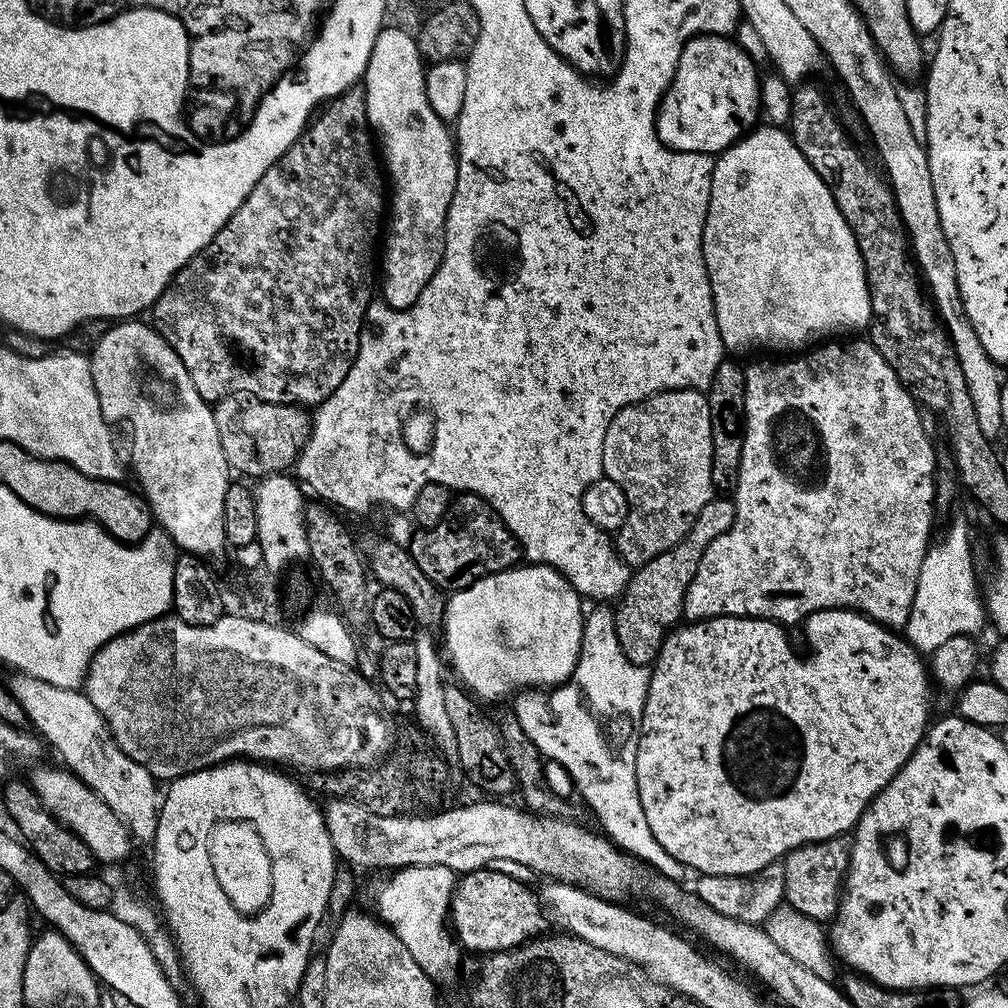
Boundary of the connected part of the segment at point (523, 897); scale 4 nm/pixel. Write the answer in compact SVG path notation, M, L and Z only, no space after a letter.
M492 866L479 868L457 879L452 892L450 928L461 949L468 951L469 948L479 954L505 952L527 940L537 939L550 924L539 895L531 892L522 881L496 870Z

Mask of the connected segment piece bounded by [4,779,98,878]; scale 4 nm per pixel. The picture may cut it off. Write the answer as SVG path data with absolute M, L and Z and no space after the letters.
M11 780L7 781L9 784L4 788L4 808L8 811L9 818L16 823L15 831L19 839L27 845L32 855L38 857L51 872L61 878L92 872L98 861L92 855L90 846L86 846L82 838L75 836L61 820L50 814L50 810L46 810L46 806L40 804L31 783L24 781L23 784L20 780Z

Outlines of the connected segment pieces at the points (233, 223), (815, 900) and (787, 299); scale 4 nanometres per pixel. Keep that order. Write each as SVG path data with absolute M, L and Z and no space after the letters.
M353 86L331 101L309 123L308 127L300 133L299 138L274 161L270 170L266 170L266 174L258 178L254 190L250 190L242 206L234 210L232 217L218 230L218 234L214 234L212 241L198 254L191 256L186 266L182 266L172 275L172 281L165 286L150 309L150 317L152 316L150 324L176 351L178 358L182 358L182 366L186 366L198 394L206 401L215 402L223 396L245 392L248 396L257 396L260 400L275 404L318 406L326 398L330 398L330 394L334 394L338 386L342 386L342 378L346 378L358 354L360 331L364 328L364 315L374 299L372 283L375 280L377 283L378 280L378 241L381 239L380 219L383 216L385 219L386 176L378 159L374 133L368 123L366 94L363 87Z
M835 836L822 842L803 844L784 857L786 890L784 899L794 910L819 922L828 922L835 917L840 907L840 894L844 878L848 875L850 844L847 839Z
M757 126L748 133L747 136L741 136L736 143L730 145L724 152L719 153L715 157L716 165L712 171L712 185L710 186L710 202L708 203L708 209L706 210L706 222L704 223L704 229L702 230L702 254L704 255L704 261L706 262L706 274L710 278L710 290L712 291L712 297L714 298L714 314L716 315L716 321L718 322L718 334L723 340L725 349L733 355L739 356L744 352L750 352L752 350L790 350L789 352L800 352L819 342L827 341L829 338L836 338L839 332L848 332L844 334L856 334L859 328L867 329L872 322L872 307L870 306L870 294L868 293L868 283L866 282L866 274L864 273L864 263L860 257L860 251L858 250L858 242L854 238L854 234L850 230L850 226L846 226L846 218L842 218L842 214L838 210L838 206L834 202L834 198L830 194L830 190L826 186L826 182L822 182L822 178L818 178L818 174L814 170L814 166L810 166L810 162L806 162L806 158L802 154L802 150L798 150L798 146L792 140L791 135L783 127L780 126Z

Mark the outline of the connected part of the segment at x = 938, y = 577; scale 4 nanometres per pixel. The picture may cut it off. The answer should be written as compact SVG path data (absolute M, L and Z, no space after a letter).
M956 520L948 528L941 544L933 543L922 562L922 570L918 574L918 586L914 590L914 604L910 606L908 624L916 628L916 633L910 636L912 645L924 654L930 654L946 638L955 636L979 637L979 632L986 628L986 604L982 599L982 588L976 585L976 568L972 565L972 540L968 537L968 524L964 520Z

